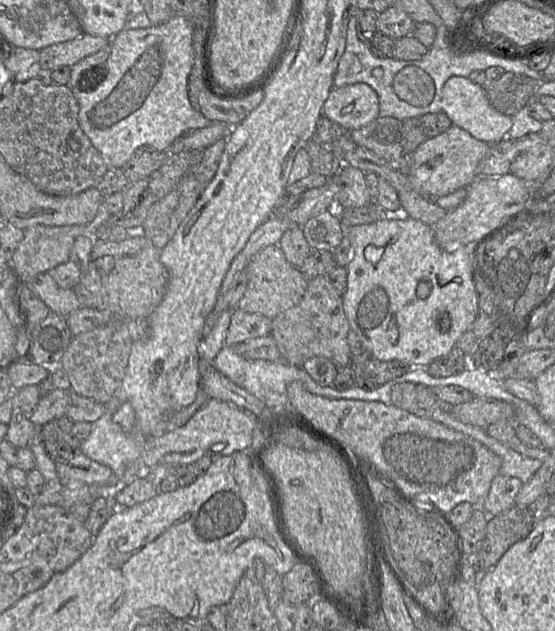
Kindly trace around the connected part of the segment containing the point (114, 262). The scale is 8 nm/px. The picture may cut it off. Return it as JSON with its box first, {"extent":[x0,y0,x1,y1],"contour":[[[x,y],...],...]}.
{"extent":[73,236,168,319],"contour":[[[145,236],[118,242],[94,238],[89,263],[73,288],[81,306],[110,311],[122,319],[148,318],[167,291],[168,271],[160,261],[161,250]]]}

